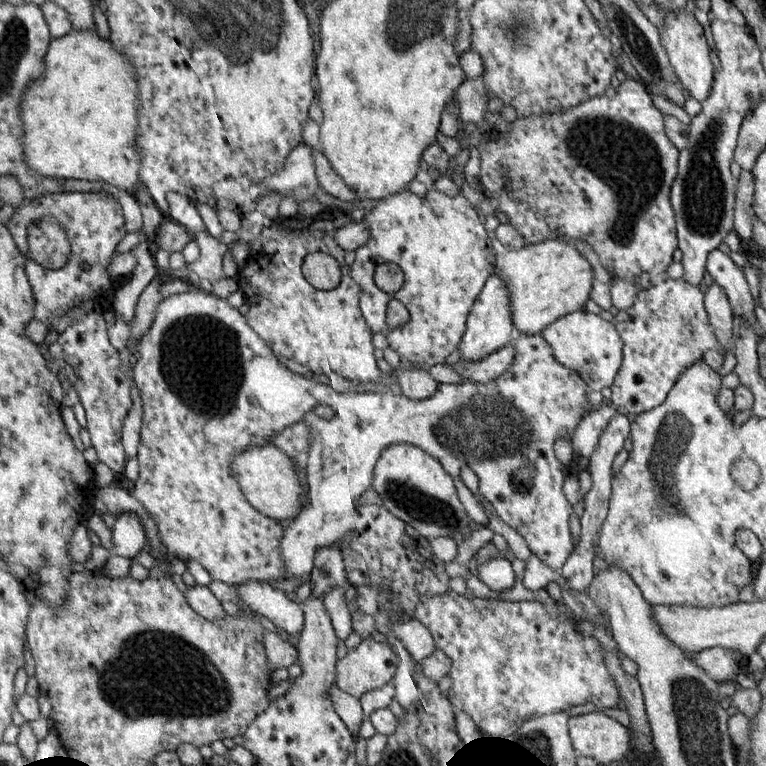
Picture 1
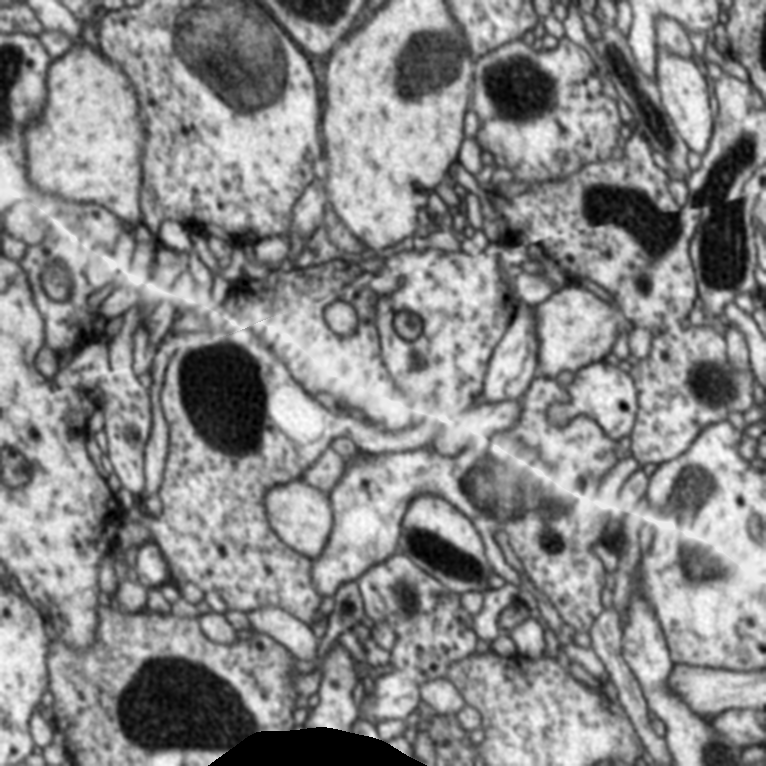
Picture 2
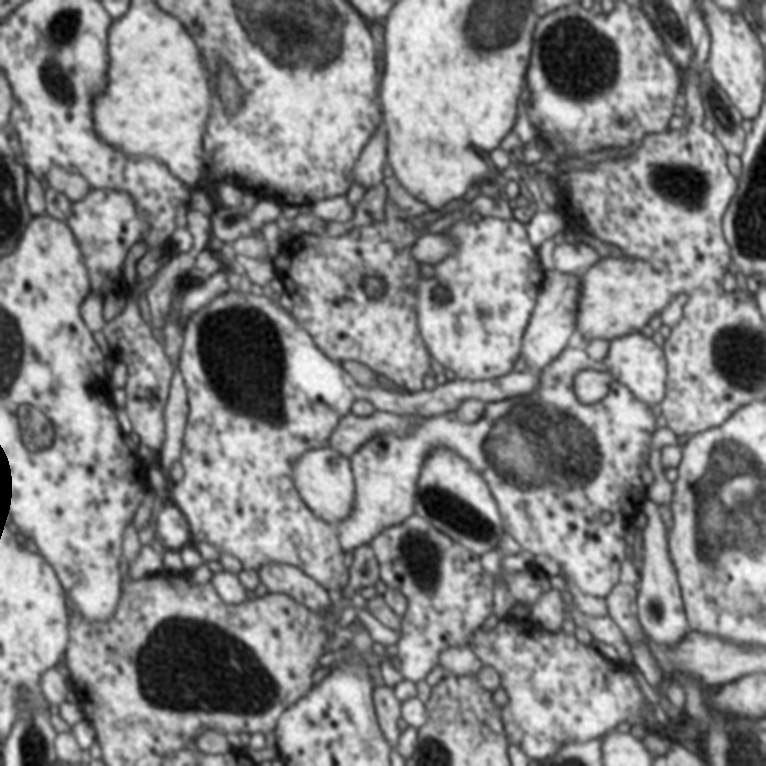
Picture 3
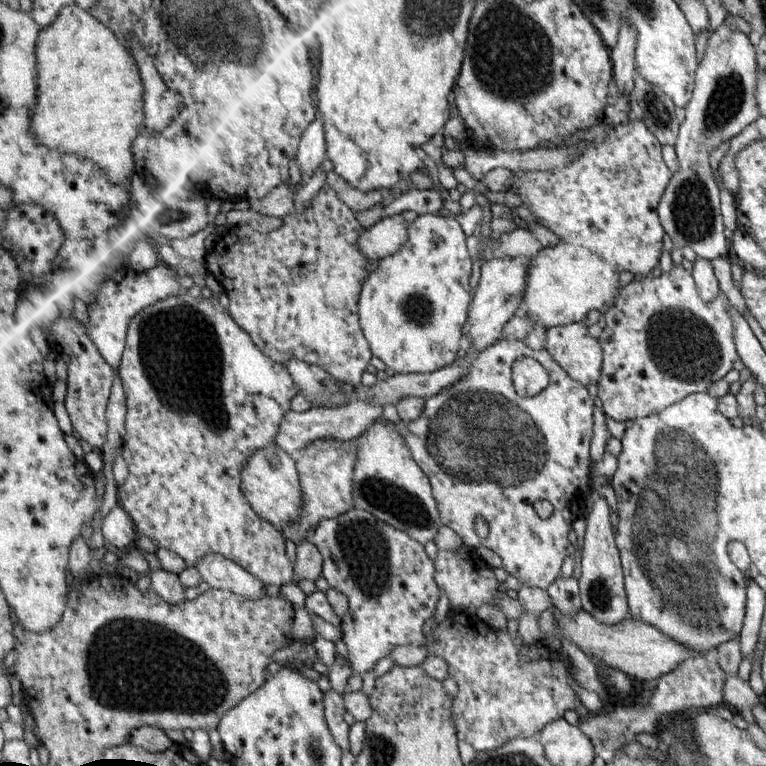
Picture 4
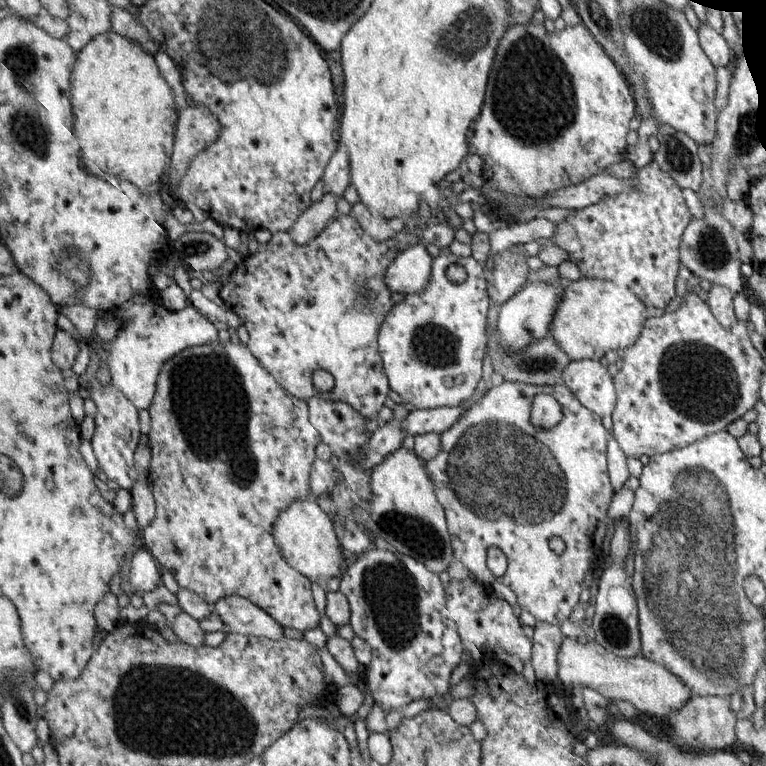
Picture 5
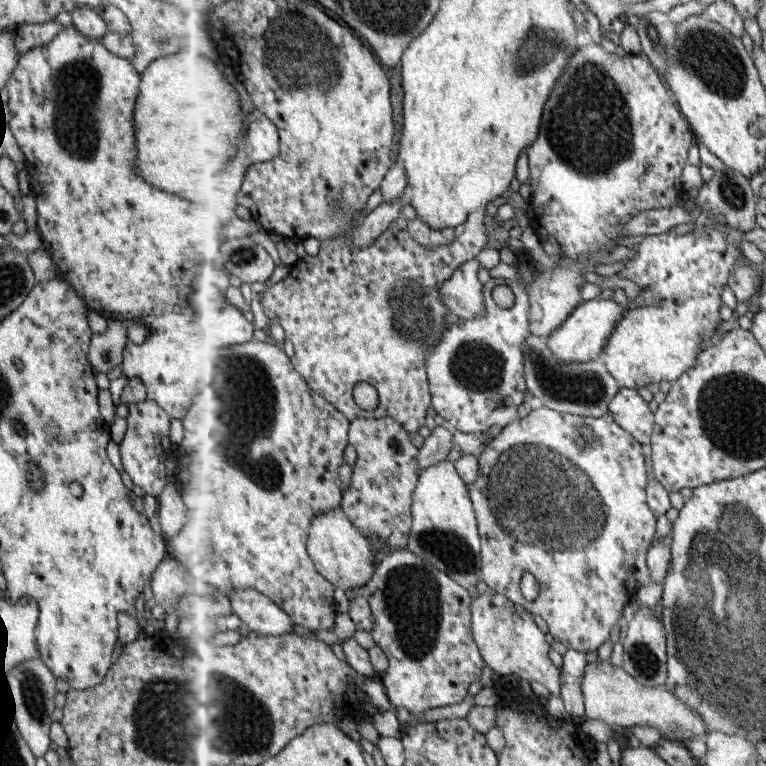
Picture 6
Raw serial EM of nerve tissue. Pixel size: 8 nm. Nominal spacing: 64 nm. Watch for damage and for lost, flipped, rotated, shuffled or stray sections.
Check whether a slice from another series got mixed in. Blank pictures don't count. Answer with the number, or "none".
none

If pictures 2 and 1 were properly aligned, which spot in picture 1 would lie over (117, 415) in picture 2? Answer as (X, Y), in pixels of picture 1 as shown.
(94, 386)

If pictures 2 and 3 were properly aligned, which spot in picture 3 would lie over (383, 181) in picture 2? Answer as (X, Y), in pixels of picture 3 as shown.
(438, 147)

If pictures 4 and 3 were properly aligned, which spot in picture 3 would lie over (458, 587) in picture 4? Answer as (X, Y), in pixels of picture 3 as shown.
(514, 594)

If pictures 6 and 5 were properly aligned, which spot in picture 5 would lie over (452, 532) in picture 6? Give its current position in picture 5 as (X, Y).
(416, 511)

